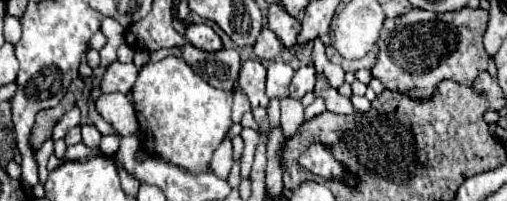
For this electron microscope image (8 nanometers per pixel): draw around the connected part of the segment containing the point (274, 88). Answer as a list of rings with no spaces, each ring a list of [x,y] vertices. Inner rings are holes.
[[[274,61],[272,65],[268,65],[266,95],[268,97],[288,97],[292,77],[294,77],[294,69],[288,63]]]

